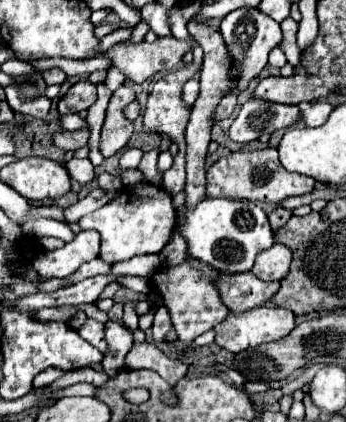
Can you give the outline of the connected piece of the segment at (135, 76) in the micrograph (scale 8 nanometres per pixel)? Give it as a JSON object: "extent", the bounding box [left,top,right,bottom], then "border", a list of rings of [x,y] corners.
{"extent":[107,37,191,83],"border":[[[159,37],[155,43],[141,41],[137,45],[113,45],[107,55],[113,65],[119,67],[127,79],[135,83],[143,83],[153,79],[157,73],[169,73],[183,55],[191,49],[187,41],[177,41],[171,37]]]}

